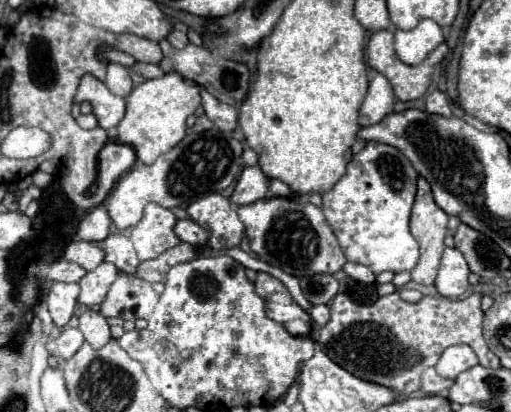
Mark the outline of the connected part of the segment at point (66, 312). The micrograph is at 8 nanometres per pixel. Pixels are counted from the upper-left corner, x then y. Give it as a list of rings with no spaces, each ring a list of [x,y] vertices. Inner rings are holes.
[[[52,283],[44,301],[46,303],[62,303],[62,313],[58,309],[54,311],[54,319],[56,319],[54,323],[56,325],[64,327],[72,319],[74,309],[78,305],[78,295],[80,295],[78,283]]]

